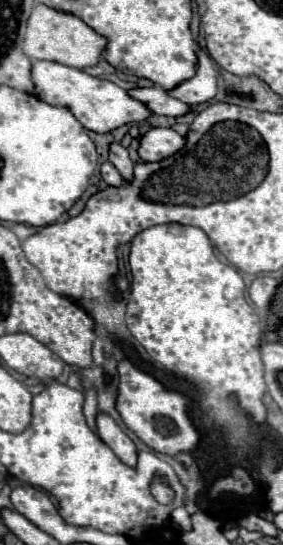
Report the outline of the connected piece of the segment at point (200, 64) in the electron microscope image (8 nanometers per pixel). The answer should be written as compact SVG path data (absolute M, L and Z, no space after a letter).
M200 47L197 56L195 77L191 77L189 81L185 81L179 87L175 87L173 91L169 91L171 95L175 95L177 99L181 99L187 105L201 105L201 103L211 101L217 95L217 77L215 77L213 59Z

